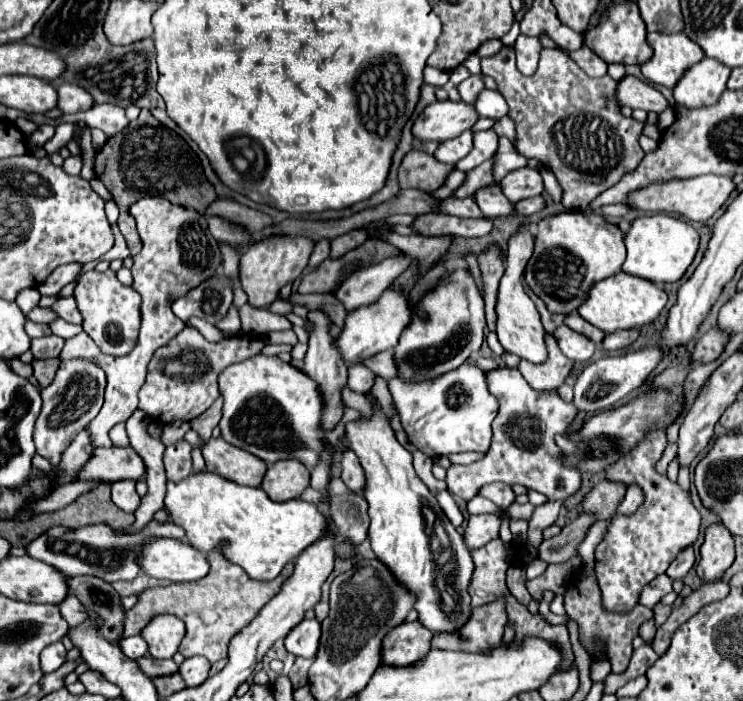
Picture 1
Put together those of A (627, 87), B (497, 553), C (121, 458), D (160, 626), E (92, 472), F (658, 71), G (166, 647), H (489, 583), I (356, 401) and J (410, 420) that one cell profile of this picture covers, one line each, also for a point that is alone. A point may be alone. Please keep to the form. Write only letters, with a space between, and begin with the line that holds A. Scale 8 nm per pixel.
A
B H
C E
D G
F
I
J

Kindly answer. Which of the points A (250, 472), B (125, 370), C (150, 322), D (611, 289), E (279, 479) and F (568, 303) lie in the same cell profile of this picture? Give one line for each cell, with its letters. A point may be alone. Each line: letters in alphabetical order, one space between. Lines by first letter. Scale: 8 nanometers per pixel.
A
B C
D
E
F

